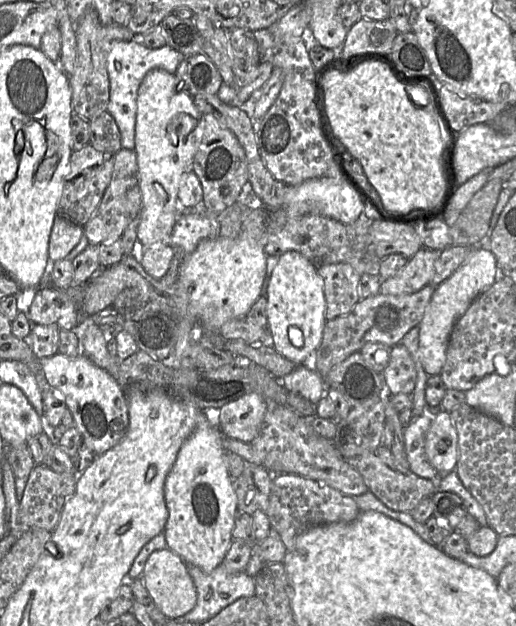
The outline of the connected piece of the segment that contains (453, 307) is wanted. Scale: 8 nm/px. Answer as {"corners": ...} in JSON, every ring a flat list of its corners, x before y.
{"corners":[[476,246,470,257,445,281,439,284,425,309,419,323,419,349,425,372,440,374,446,359,450,334,456,321,466,312,471,303,488,290,499,278,499,267,495,255]]}

